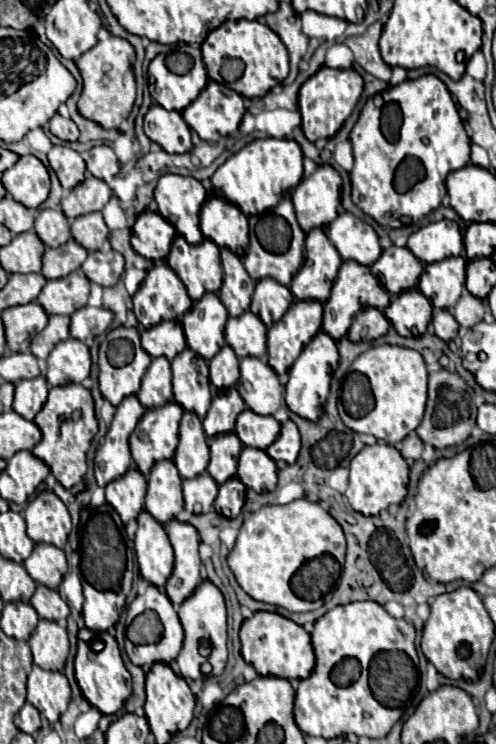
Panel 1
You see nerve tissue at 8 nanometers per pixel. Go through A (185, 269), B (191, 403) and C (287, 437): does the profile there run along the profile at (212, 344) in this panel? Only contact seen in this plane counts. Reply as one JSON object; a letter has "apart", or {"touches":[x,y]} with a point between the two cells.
{"A":{"touches":[203,295]},"B":{"touches":[196,353]},"C":"apart"}

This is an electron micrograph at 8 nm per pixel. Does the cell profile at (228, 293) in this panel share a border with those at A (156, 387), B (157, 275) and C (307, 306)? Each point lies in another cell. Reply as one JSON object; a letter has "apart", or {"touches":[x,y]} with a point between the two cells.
{"A":"apart","B":"apart","C":"apart"}

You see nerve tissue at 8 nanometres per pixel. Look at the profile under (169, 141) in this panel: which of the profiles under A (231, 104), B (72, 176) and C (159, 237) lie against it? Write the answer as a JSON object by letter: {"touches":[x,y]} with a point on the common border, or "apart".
{"A":{"touches":[185,122]},"B":"apart","C":"apart"}

